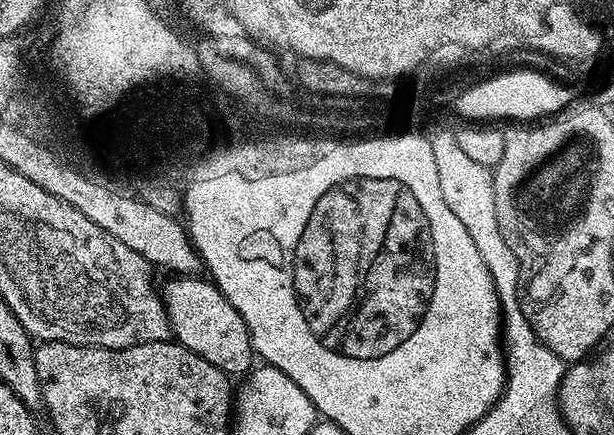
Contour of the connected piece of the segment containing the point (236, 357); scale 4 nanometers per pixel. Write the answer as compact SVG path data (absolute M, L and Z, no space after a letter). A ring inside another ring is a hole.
M171 276L168 279L164 286L162 283L161 297L174 341L201 356L201 360L209 360L209 364L221 368L228 376L246 375L253 366L253 351L249 328L245 320L241 320L241 312L237 312L215 283L206 277Z

